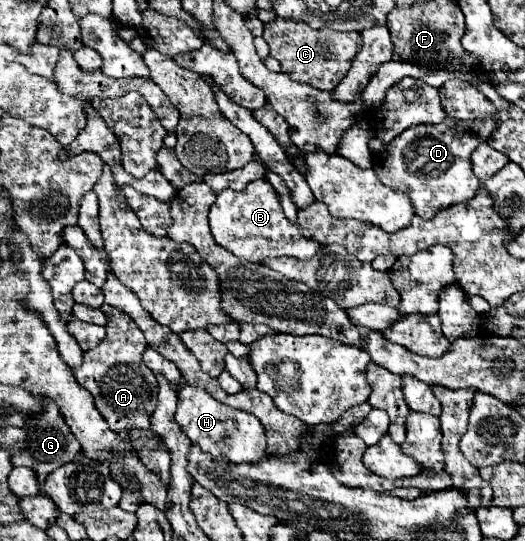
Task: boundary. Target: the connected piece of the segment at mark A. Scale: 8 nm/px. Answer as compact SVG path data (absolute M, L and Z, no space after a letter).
M103 304L101 310L107 318L105 340L83 354L83 364L73 370L77 382L87 388L95 400L95 408L105 418L113 432L123 432L131 428L149 428L151 412L157 404L157 378L143 364L143 352L149 346L137 324L121 310Z

